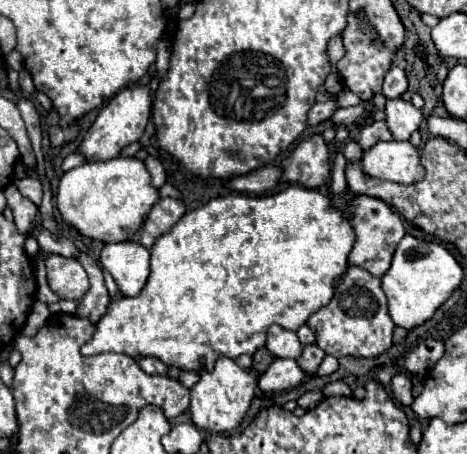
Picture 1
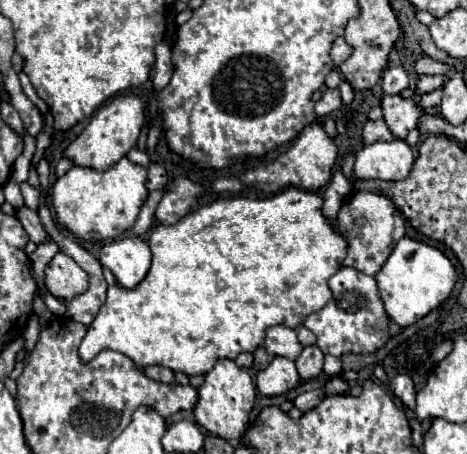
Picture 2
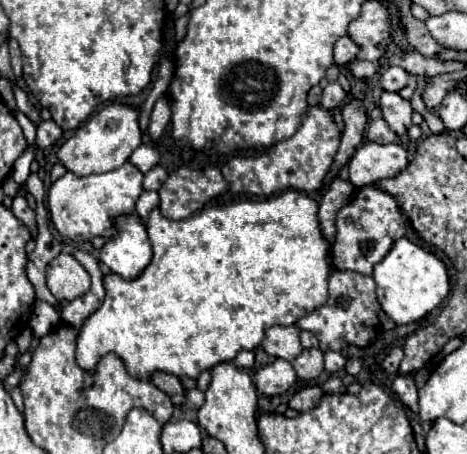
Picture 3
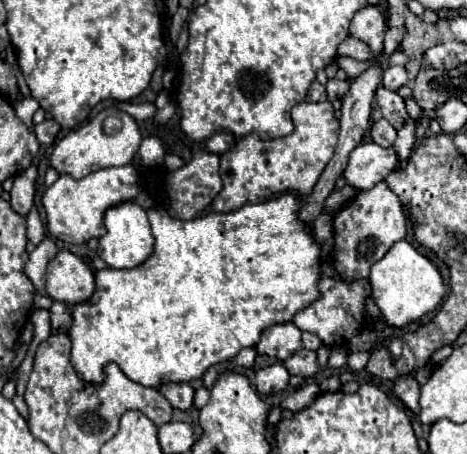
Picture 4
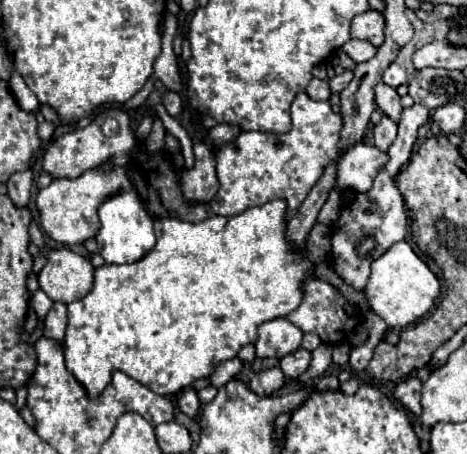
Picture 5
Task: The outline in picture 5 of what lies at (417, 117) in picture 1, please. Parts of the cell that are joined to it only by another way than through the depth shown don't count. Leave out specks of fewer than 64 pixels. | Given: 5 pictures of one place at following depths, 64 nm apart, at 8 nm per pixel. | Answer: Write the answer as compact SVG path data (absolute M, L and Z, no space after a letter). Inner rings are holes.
M380 82L376 86L376 106L394 122L400 120L400 112L402 112L402 104L400 104L400 96L394 88L388 88L384 82Z

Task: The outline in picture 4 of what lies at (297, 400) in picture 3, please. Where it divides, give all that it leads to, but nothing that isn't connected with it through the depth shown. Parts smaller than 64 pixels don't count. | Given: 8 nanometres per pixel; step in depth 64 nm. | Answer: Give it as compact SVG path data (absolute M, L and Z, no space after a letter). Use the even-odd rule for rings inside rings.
M306 384L304 388L300 388L300 390L296 390L292 396L288 396L288 398L282 402L282 408L292 410L292 412L304 410L308 404L312 404L312 400L316 400L318 394L320 394L318 384Z

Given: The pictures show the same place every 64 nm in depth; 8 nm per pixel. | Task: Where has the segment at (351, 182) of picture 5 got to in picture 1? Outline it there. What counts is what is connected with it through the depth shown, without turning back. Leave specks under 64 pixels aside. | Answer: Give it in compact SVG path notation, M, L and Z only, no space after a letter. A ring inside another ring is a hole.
M378 142L364 152L362 168L368 176L406 186L424 178L420 152L410 142Z

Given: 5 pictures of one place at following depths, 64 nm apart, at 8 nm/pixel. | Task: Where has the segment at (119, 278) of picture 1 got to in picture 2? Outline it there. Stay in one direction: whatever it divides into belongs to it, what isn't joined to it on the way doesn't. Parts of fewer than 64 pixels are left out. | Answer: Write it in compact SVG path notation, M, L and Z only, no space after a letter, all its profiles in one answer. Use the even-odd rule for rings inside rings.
M138 236L114 240L104 244L100 250L100 264L110 268L116 282L128 290L136 288L144 280L150 270L150 260L150 248Z

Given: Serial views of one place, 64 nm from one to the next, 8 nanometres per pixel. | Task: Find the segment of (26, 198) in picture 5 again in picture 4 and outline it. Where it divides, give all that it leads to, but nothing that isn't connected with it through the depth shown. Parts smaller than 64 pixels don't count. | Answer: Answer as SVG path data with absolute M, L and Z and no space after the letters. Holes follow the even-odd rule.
M30 166L24 174L14 178L14 188L10 192L10 204L20 216L28 216L34 202L34 180L38 172L36 166Z

